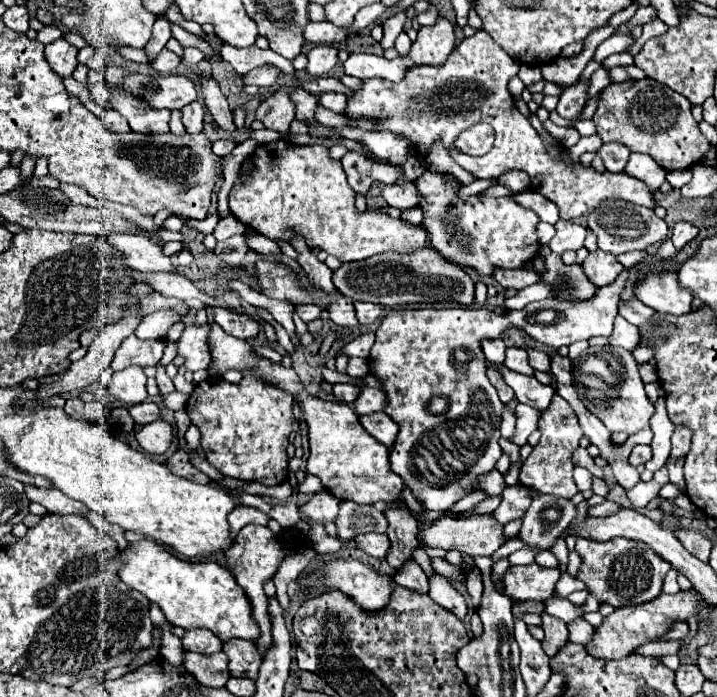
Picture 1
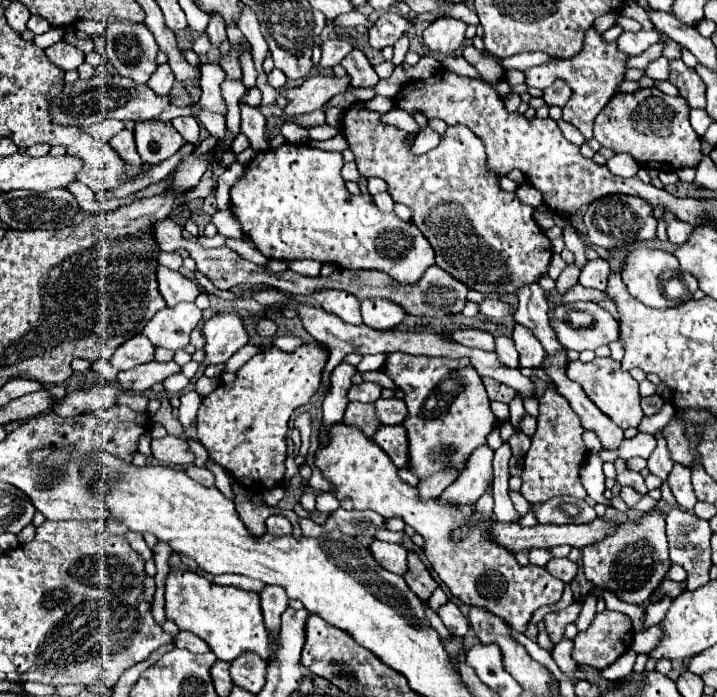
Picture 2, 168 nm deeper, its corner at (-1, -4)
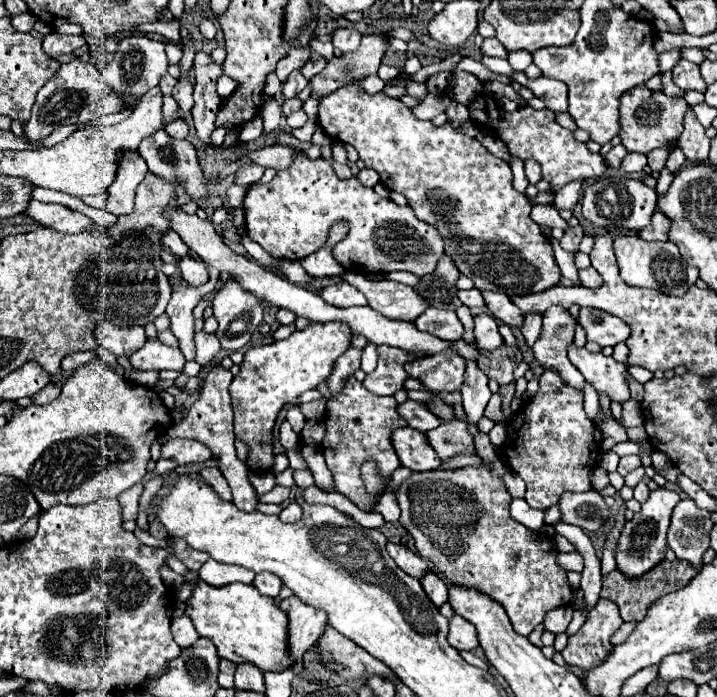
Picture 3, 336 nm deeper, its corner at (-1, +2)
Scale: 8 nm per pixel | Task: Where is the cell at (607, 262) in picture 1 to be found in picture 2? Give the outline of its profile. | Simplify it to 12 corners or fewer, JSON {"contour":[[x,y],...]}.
{"contour":[[589,260],[581,270],[579,284],[605,290],[609,262]]}

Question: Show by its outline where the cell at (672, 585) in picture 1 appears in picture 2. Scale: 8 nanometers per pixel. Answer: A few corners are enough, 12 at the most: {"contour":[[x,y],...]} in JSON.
{"contour":[[665,596],[647,604],[645,628],[665,620],[673,598]]}

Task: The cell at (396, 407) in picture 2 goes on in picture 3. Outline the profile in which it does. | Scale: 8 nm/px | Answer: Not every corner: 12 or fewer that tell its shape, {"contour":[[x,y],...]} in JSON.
{"contour":[[407,400],[399,414],[419,432],[429,432],[441,420],[421,402]]}

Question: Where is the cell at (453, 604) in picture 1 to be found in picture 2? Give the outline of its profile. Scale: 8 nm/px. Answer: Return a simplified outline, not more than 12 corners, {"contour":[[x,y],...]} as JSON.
{"contour":[[451,600],[439,606],[439,618],[455,636],[467,634],[467,618]]}

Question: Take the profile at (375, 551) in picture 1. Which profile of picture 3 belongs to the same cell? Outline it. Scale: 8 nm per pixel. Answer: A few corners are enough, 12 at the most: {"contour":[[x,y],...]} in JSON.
{"contour":[[387,544],[387,552],[405,574],[421,580],[429,562],[407,546]]}

